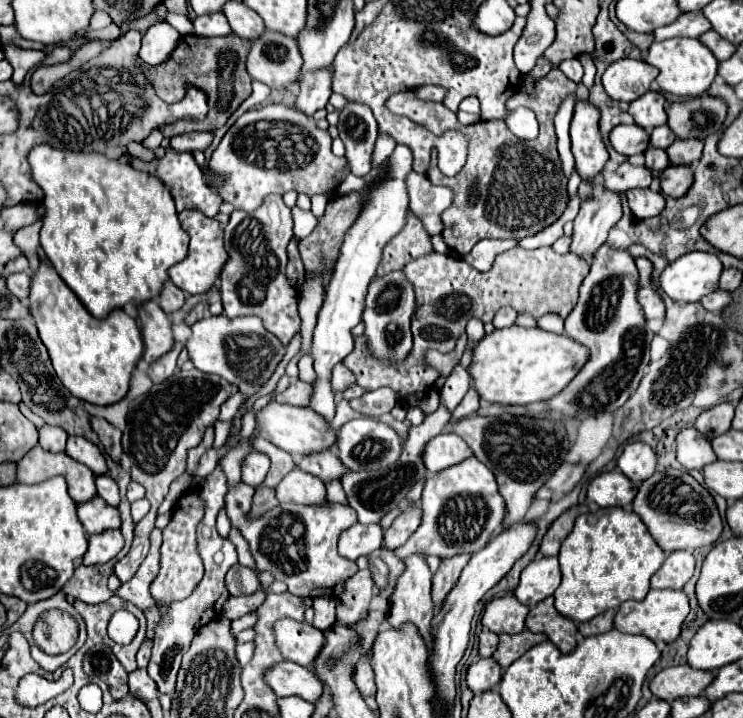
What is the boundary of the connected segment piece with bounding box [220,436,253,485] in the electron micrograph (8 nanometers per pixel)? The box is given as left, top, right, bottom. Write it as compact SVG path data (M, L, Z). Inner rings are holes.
M253 436L248 437L248 439L242 439L224 459L220 459L222 471L226 473L230 485L240 483L240 465L244 461L244 457L248 455L248 451L252 451L252 445L250 445L252 438Z

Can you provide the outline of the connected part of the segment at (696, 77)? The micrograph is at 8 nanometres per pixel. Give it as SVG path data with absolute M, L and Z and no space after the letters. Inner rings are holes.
M674 37L666 41L654 41L650 45L650 51L646 55L646 61L660 69L660 75L656 77L662 91L668 91L672 95L680 97L700 97L708 91L710 83L716 77L718 61L712 55L712 51L700 41L690 37Z

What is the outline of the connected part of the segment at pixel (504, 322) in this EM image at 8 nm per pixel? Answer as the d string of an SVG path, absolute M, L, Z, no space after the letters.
M504 307L504 309L496 311L496 315L492 319L492 325L496 329L504 329L508 325L514 325L514 321L516 321L516 311L512 307Z

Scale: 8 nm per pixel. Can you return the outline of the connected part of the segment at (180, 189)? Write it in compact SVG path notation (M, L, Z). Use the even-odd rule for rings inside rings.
M170 147L166 149L166 155L162 159L154 159L150 163L144 163L140 161L138 157L132 159L132 167L138 169L138 171L146 171L154 177L160 177L164 181L164 185L168 187L172 199L176 201L176 211L184 211L184 209L198 209L202 211L206 217L214 217L218 211L220 211L220 205L222 205L222 197L212 191L206 183L204 183L204 175L200 171L200 167L196 165L192 153L176 153L172 151Z

